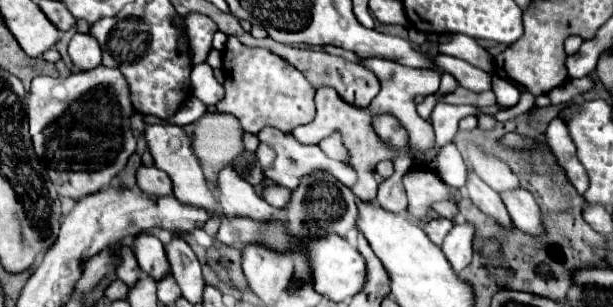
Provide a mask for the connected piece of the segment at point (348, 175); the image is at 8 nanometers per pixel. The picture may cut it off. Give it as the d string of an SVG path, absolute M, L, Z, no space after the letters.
M263 128L257 136L259 136L261 142L269 144L269 146L277 152L277 158L275 158L273 166L271 166L269 170L265 170L265 176L267 176L269 180L275 180L277 184L281 184L281 186L285 186L285 188L295 188L295 186L299 184L301 176L311 174L311 172L317 172L317 170L323 170L323 172L333 174L333 176L335 176L341 184L345 184L345 186L353 186L353 184L357 182L357 172L355 172L352 166L341 164L341 162L337 162L337 160L327 158L327 156L321 152L319 146L303 146L303 144L299 144L293 136L281 132L281 130L277 130L277 128Z

